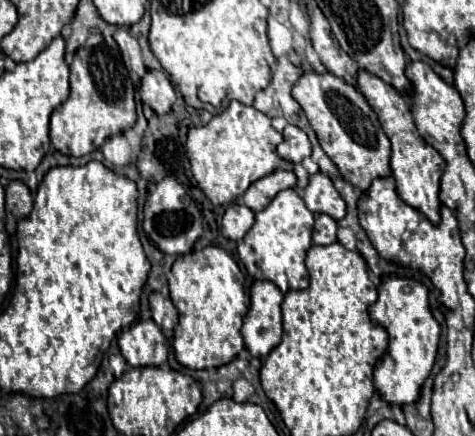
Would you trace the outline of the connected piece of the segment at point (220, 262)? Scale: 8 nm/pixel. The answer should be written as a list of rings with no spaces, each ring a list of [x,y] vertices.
[[[209,245],[201,251],[193,251],[187,255],[181,255],[171,271],[167,273],[171,301],[177,307],[178,323],[174,330],[173,349],[177,361],[183,367],[189,369],[213,369],[227,365],[237,357],[237,353],[243,349],[243,337],[241,337],[241,325],[245,315],[249,313],[250,291],[246,292],[244,282],[246,279],[237,263],[231,259],[231,255],[215,245]]]

